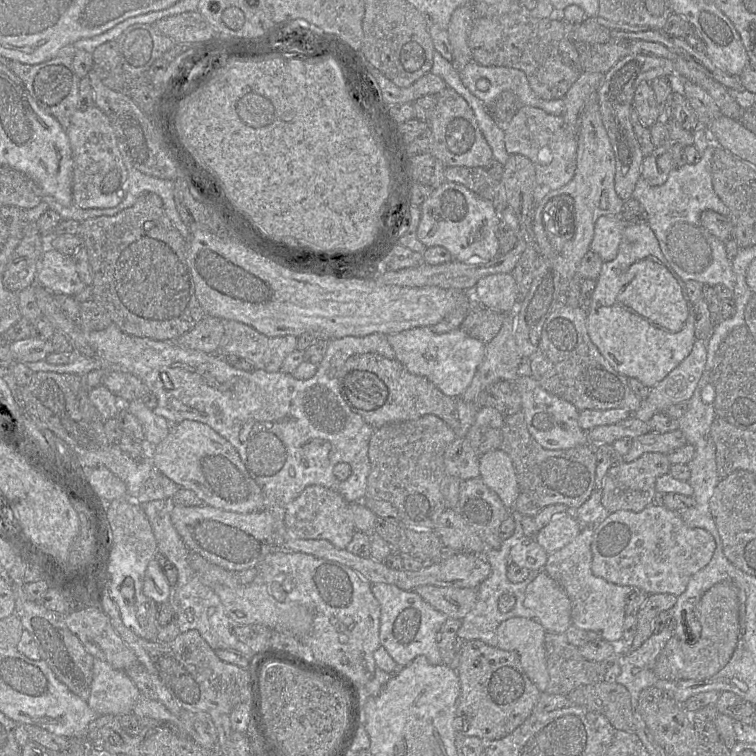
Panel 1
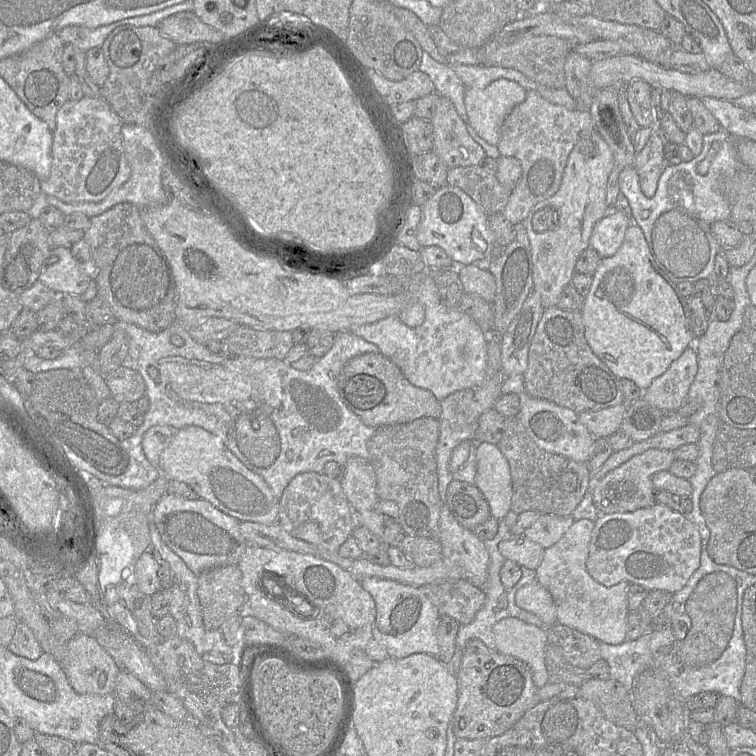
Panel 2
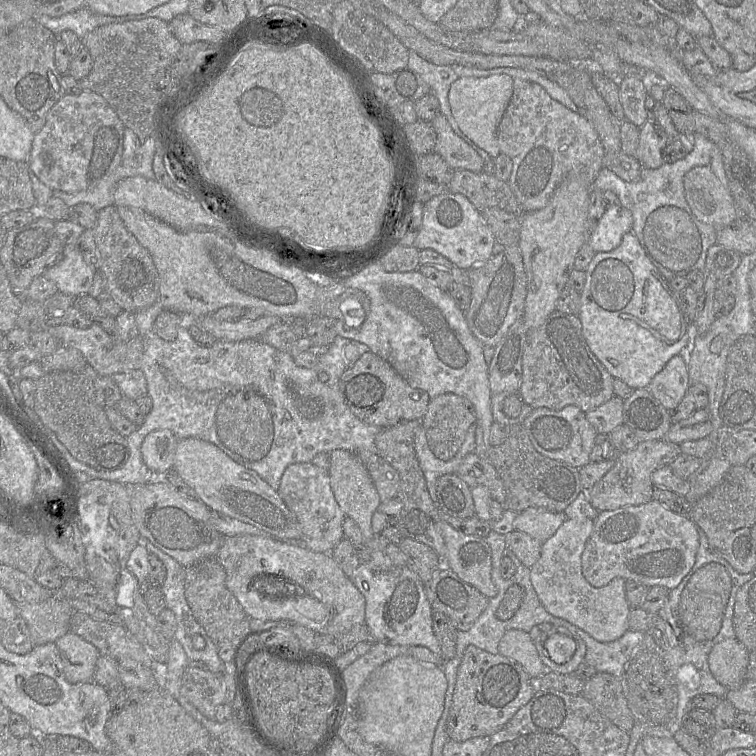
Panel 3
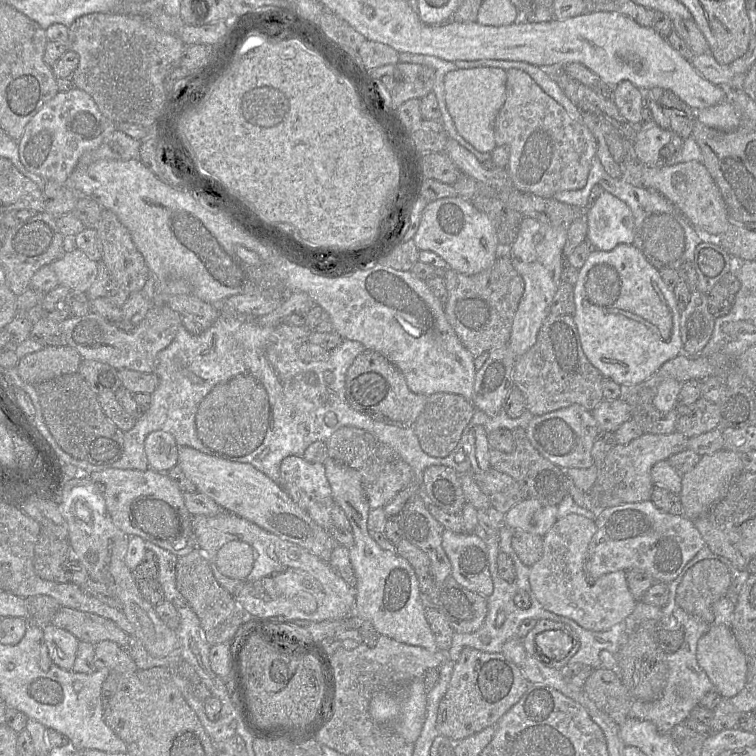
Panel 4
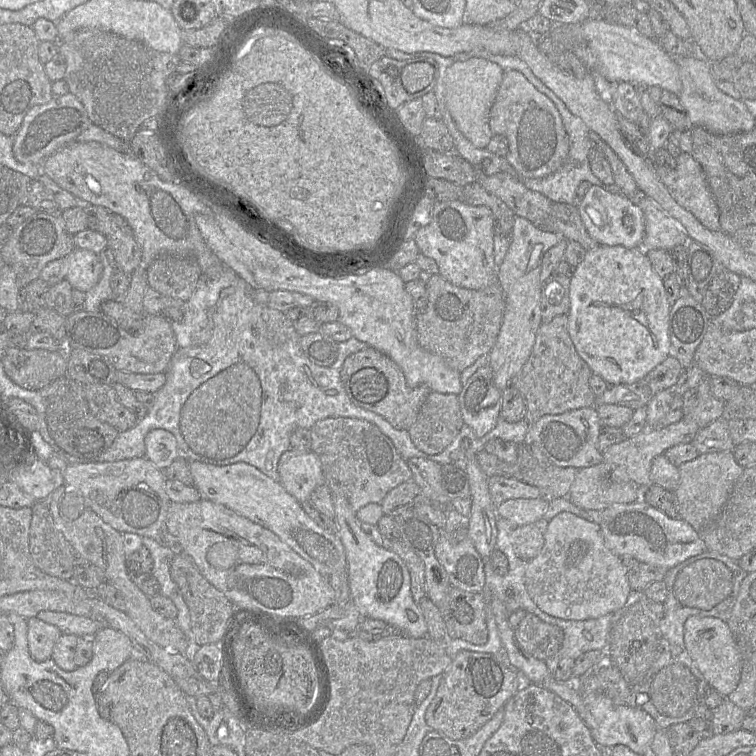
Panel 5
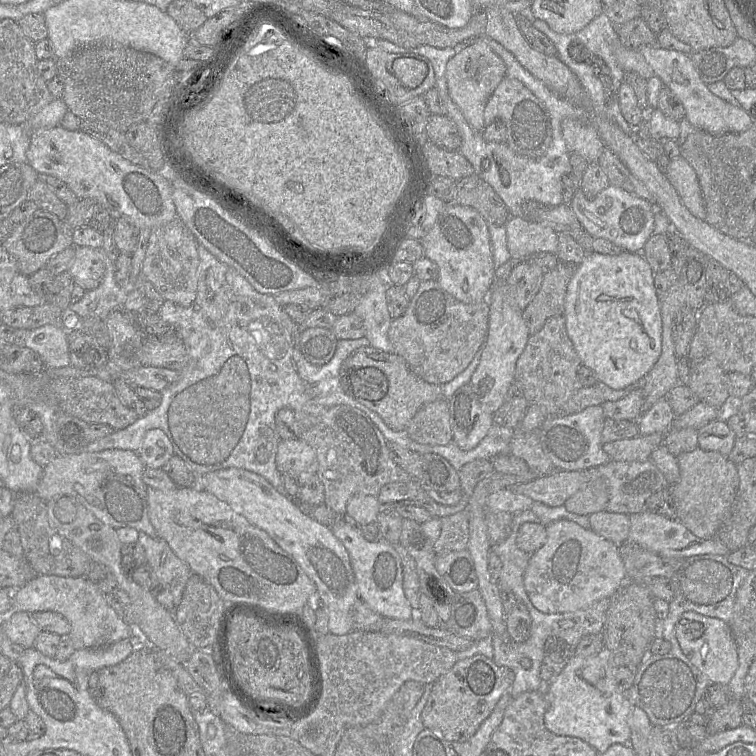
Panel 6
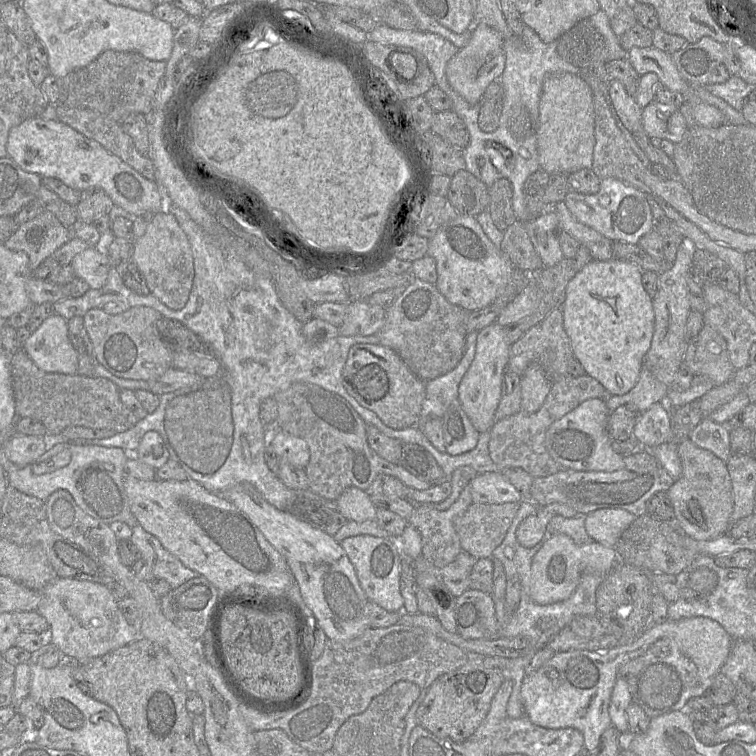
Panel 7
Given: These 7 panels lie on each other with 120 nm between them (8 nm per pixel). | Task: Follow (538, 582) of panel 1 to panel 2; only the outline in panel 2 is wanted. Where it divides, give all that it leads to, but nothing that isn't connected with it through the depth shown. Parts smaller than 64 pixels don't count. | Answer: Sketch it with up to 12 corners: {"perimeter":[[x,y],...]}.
{"perimeter":[[537,581],[517,591],[521,609],[544,627],[557,623],[554,601]]}

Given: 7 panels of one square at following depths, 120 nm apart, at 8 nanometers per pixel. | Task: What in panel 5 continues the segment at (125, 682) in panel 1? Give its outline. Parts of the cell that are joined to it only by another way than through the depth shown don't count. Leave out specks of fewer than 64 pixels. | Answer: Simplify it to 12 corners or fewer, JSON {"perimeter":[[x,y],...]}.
{"perimeter":[[37,617],[27,620],[27,639],[36,661],[52,658],[62,635]]}

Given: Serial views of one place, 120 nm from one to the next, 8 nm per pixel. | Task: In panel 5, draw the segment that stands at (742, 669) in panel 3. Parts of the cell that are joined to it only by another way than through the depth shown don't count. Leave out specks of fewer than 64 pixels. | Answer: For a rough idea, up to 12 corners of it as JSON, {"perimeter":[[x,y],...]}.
{"perimeter":[[690,616],[684,642],[709,686],[727,698],[741,677],[728,623]]}

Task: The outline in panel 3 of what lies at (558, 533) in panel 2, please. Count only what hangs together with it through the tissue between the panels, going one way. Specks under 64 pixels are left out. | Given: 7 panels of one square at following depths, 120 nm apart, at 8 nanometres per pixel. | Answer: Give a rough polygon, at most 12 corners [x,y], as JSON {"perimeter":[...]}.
{"perimeter":[[531,507],[517,514],[514,530],[543,543],[566,519],[564,512]]}

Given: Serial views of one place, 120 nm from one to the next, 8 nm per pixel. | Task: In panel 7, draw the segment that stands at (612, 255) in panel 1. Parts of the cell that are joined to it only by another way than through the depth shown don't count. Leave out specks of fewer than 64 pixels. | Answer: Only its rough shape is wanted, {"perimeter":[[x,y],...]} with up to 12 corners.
{"perimeter":[[601,180],[596,194],[570,190],[577,220],[611,240],[638,244],[654,229],[647,195]]}

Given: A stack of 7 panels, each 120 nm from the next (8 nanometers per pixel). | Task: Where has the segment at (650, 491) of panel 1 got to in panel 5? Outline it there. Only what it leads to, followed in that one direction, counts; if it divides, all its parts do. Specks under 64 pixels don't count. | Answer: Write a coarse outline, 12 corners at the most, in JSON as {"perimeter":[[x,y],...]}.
{"perimeter":[[682,419],[607,448],[616,483],[651,485],[652,460],[692,443],[700,427]]}

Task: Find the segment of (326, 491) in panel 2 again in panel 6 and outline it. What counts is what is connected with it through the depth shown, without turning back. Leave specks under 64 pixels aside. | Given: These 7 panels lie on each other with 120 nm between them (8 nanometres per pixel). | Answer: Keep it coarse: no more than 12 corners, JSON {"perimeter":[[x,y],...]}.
{"perimeter":[[301,439],[280,440],[276,467],[295,480],[316,475],[314,449]]}

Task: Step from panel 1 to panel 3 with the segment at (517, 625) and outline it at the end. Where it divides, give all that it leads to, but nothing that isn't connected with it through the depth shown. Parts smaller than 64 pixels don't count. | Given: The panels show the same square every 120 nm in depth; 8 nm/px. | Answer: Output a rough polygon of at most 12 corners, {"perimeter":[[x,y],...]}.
{"perimeter":[[507,631],[498,651],[533,680],[547,671],[528,632]]}

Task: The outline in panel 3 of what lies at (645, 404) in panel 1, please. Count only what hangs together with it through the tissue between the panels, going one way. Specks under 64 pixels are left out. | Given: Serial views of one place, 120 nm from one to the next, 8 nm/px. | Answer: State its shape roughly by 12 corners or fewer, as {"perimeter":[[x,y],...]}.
{"perimeter":[[676,355],[653,377],[648,389],[664,408],[688,393],[688,366]]}

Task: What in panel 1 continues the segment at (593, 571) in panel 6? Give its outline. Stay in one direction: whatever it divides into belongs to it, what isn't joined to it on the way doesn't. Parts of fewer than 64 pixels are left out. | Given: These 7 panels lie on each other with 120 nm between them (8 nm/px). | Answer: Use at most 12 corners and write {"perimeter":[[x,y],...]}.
{"perimeter":[[593,527],[548,555],[574,627],[623,639],[633,588],[591,570]]}

